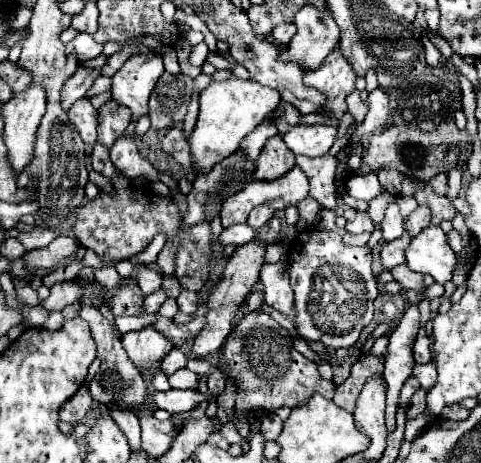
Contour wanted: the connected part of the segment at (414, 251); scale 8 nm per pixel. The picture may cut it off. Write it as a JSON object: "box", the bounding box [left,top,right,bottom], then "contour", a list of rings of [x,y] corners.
{"box":[407,225,457,285],"contour":[[[439,225],[425,227],[407,247],[407,267],[411,271],[431,275],[437,283],[445,285],[451,281],[457,255],[447,243],[447,235]]]}

